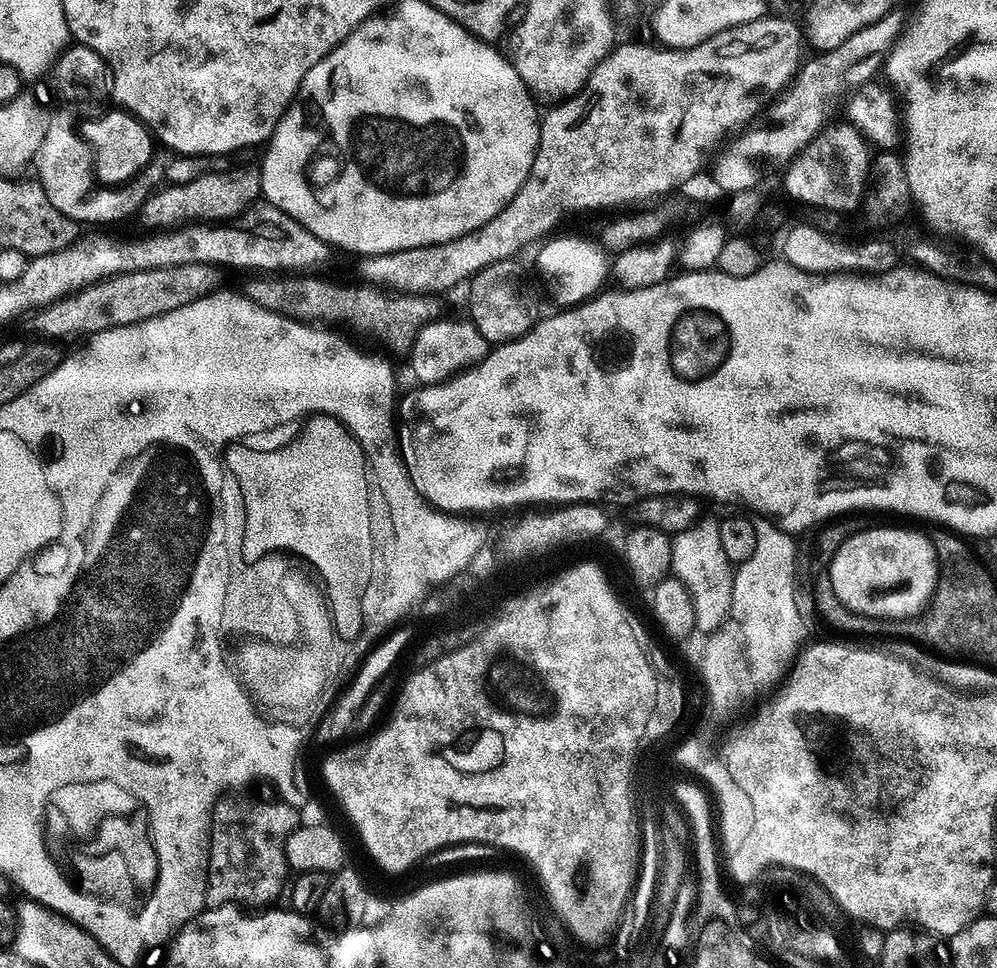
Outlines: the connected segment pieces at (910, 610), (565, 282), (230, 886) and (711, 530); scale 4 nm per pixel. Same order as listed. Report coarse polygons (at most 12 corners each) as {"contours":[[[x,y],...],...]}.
{"contours":[[[912,528],[856,532],[826,577],[842,606],[919,617],[935,548]],[[556,234],[535,249],[557,305],[605,287],[610,256],[584,236]],[[225,794],[208,830],[207,903],[268,906],[301,813]],[[720,525],[672,536],[672,572],[694,602],[696,632],[730,614],[734,565]]]}

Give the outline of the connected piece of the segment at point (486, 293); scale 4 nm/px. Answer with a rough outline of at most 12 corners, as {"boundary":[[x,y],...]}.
{"boundary":[[519,259],[473,276],[467,319],[489,345],[526,334],[540,300]]}

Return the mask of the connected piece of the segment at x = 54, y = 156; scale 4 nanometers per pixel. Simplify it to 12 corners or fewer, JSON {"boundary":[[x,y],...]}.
{"boundary":[[70,109],[51,113],[34,172],[77,224],[135,217],[165,183],[167,151],[102,186]]}

